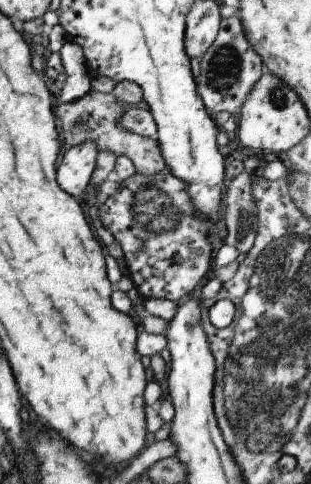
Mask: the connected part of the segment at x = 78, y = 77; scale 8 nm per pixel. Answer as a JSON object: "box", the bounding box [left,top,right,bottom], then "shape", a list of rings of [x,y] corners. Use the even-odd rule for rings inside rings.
{"box":[59,41,92,104],"shape":[[[67,41],[59,53],[65,73],[65,82],[59,93],[59,103],[65,104],[80,99],[88,93],[92,78],[83,49],[79,45]]]}

